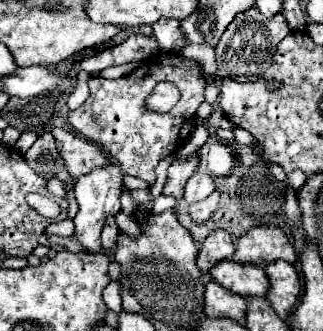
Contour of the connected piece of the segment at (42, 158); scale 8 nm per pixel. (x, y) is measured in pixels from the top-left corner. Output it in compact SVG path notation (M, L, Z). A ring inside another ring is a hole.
M43 133L23 155L27 159L27 165L37 173L43 175L43 179L59 177L65 183L71 183L67 179L67 171L63 167L63 159L59 159L59 153L55 151L55 141L51 133Z

